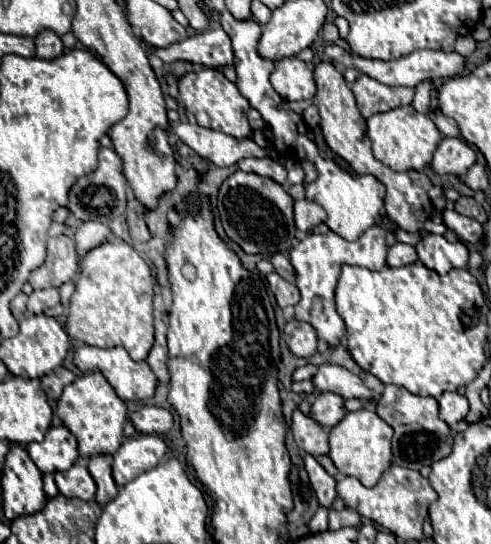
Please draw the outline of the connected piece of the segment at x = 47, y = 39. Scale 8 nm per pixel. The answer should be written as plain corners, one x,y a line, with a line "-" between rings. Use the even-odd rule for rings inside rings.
43,30
35,38
35,46
37,46
37,58
43,58
43,60
53,60
53,58
61,56
65,50
61,38
49,30

